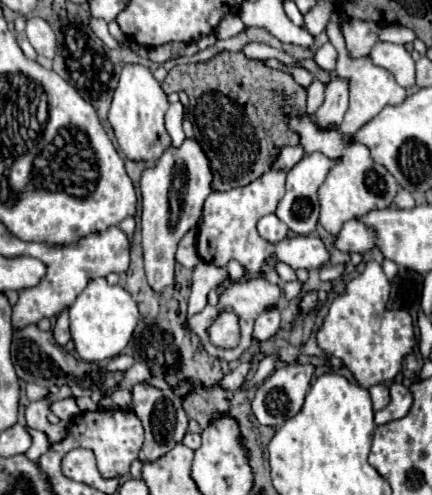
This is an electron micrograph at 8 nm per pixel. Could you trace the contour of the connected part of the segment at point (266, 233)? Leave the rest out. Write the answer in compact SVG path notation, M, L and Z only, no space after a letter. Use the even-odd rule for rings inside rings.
M268 214L258 222L258 232L268 242L280 242L280 240L288 238L290 228L282 220L278 220L276 214Z

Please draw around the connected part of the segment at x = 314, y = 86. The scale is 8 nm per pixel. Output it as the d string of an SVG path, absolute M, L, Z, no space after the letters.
M314 80L306 88L306 92L308 92L308 114L314 114L318 110L318 106L322 104L322 100L324 100L324 84Z

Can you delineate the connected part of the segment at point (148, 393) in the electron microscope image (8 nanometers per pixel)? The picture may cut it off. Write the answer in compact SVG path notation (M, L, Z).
M136 384L132 406L134 406L134 412L138 414L138 418L142 420L144 430L146 430L146 440L140 450L140 462L144 462L144 464L156 462L160 456L166 456L176 444L182 442L190 420L182 408L180 398L172 390L158 390L152 386Z

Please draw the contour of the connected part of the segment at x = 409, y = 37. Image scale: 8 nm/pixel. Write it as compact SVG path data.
M384 26L378 32L378 42L394 42L394 44L406 44L414 40L414 32L404 26Z

